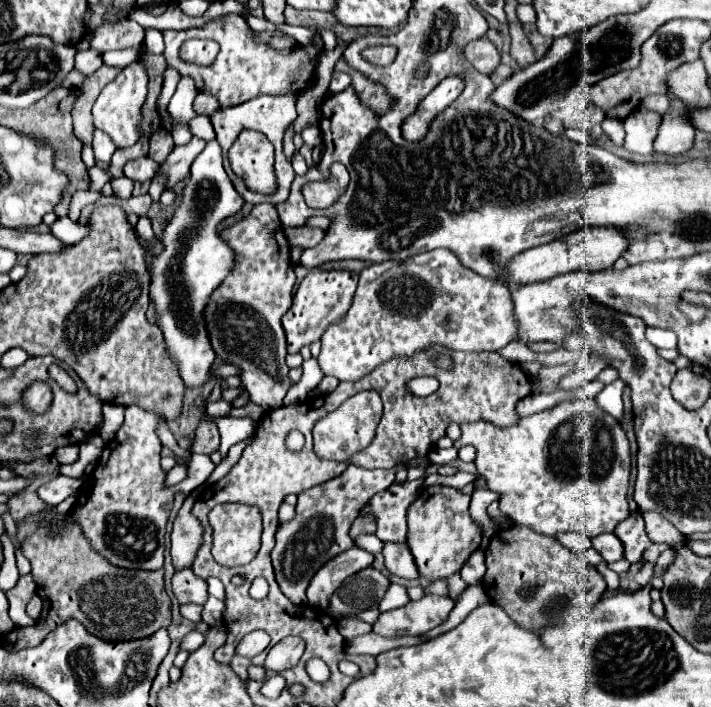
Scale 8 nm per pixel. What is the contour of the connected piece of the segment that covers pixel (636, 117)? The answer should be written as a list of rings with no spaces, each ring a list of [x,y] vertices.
[[[638,108],[624,120],[626,140],[624,146],[630,152],[650,154],[654,148],[654,140],[658,136],[658,128],[662,124],[662,114],[646,108]]]

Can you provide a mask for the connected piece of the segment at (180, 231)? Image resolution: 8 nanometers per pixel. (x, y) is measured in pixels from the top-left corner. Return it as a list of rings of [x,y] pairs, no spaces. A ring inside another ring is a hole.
[[[210,140],[192,162],[184,200],[176,208],[176,214],[164,232],[164,250],[154,260],[154,276],[150,284],[150,298],[158,308],[158,326],[166,338],[170,356],[180,366],[180,376],[186,386],[200,386],[210,378],[208,370],[216,354],[206,334],[202,310],[212,290],[232,270],[234,260],[234,252],[216,234],[216,224],[236,214],[242,204],[242,196],[234,190],[228,174],[224,172],[222,150],[216,140]]]

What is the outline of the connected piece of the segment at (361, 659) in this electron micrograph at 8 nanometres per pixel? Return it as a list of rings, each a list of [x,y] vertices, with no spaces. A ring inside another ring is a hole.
[[[356,656],[354,662],[360,666],[360,674],[358,676],[368,676],[376,668],[376,662],[374,662],[372,656]]]

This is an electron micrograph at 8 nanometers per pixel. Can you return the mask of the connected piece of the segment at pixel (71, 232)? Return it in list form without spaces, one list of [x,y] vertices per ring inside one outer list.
[[[66,216],[66,218],[58,218],[50,226],[50,234],[58,236],[58,240],[62,240],[64,244],[76,244],[76,242],[80,242],[80,238],[84,238],[88,234],[88,226],[82,226]]]

